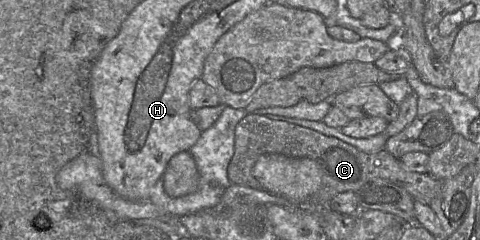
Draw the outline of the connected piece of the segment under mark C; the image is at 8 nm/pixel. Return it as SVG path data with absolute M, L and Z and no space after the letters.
M247 114L235 128L234 154L227 169L230 183L261 189L260 183L252 174L252 169L257 159L265 154L311 158L318 162L322 169L321 186L308 198L308 203L298 204L308 208L328 208L328 203L335 195L346 191L356 192L366 182L375 178L389 180L403 187L414 200L429 204L439 194L441 181L443 181L428 173L408 170L386 149L375 154L366 153L336 137L327 136L300 125L283 120L272 120L266 115Z

